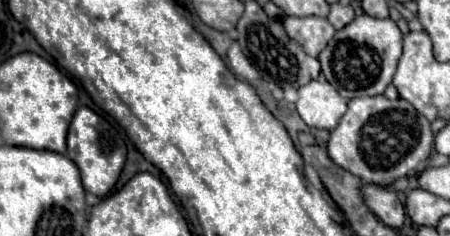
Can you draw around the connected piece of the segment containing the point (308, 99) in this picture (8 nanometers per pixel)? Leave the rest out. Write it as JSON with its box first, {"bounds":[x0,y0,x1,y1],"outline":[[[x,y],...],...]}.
{"bounds":[296,81,348,129],"outline":[[[310,81],[302,89],[298,89],[296,109],[308,127],[336,129],[338,121],[346,113],[348,101],[330,85],[320,81]]]}

